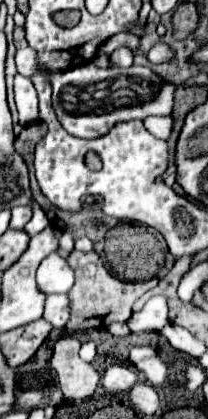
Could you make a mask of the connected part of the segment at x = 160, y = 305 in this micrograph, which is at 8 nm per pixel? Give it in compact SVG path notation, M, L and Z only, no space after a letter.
M154 296L126 322L131 332L159 331L170 322L166 298Z

